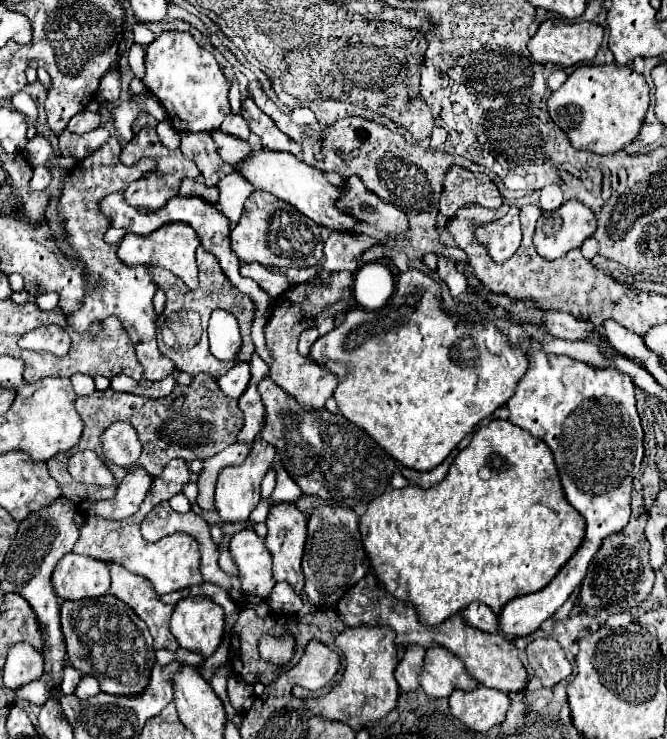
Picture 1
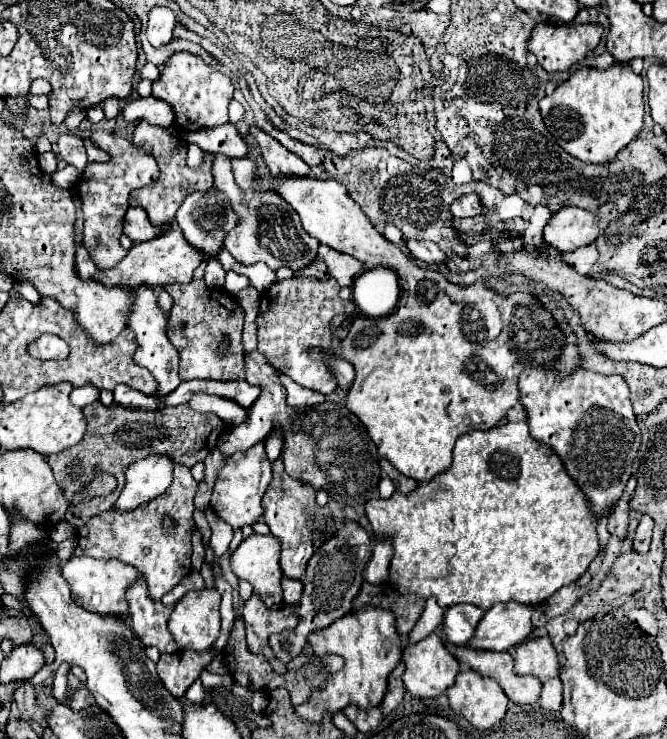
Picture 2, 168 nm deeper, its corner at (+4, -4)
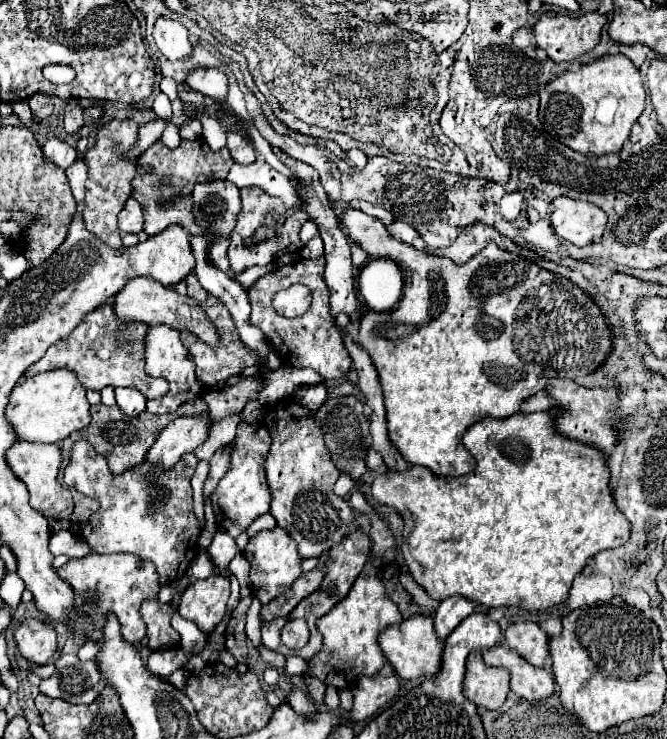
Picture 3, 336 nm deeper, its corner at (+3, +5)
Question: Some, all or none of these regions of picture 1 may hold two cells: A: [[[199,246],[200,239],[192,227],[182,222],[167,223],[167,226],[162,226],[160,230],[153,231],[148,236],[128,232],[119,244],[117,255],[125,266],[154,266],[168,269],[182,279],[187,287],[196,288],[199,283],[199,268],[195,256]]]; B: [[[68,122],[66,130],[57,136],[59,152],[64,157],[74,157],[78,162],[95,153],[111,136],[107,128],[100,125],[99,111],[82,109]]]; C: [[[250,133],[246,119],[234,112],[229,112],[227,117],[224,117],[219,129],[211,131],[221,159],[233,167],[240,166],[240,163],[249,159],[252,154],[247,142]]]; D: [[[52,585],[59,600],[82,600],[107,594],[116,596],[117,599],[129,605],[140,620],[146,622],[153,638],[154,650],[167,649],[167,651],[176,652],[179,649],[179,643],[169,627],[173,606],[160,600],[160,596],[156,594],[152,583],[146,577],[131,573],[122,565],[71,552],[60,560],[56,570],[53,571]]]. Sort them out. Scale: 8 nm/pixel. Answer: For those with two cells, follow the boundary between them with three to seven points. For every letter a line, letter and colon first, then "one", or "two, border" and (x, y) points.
A: one
B: two, border (100, 126), (82, 134), (77, 134), (66, 128)
C: two, border (217, 129), (232, 135), (246, 140)
D: two, border (111, 562), (109, 569), (109, 593)

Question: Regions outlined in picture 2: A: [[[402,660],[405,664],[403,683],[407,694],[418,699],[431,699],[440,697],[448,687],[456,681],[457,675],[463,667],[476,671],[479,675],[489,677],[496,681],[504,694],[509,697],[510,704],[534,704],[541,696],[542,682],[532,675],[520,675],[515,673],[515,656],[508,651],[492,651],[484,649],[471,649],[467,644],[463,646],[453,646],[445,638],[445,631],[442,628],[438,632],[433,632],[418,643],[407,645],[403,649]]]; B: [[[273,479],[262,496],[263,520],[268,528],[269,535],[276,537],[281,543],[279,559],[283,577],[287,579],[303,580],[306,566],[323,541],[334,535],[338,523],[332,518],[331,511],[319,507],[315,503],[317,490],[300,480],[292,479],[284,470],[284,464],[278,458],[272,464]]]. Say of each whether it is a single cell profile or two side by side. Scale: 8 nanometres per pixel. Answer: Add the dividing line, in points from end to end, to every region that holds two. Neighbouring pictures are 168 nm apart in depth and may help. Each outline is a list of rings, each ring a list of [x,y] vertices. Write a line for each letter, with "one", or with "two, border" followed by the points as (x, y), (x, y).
A: two, border (438, 632), (438, 636), (443, 644), (462, 667)
B: one

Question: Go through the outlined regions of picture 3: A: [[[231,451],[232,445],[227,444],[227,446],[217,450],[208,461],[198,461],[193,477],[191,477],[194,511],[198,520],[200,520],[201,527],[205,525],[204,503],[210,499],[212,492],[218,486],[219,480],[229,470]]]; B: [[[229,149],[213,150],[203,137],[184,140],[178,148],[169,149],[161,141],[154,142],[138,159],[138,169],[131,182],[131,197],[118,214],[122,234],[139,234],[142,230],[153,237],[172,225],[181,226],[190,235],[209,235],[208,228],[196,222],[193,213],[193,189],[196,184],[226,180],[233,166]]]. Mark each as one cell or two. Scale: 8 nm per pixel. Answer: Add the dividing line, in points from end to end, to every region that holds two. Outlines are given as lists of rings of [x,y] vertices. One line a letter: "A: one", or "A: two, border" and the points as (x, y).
A: two, border (208, 460), (208, 472), (203, 483), (202, 493), (205, 501)
B: two, border (131, 197), (140, 206), (143, 229)

